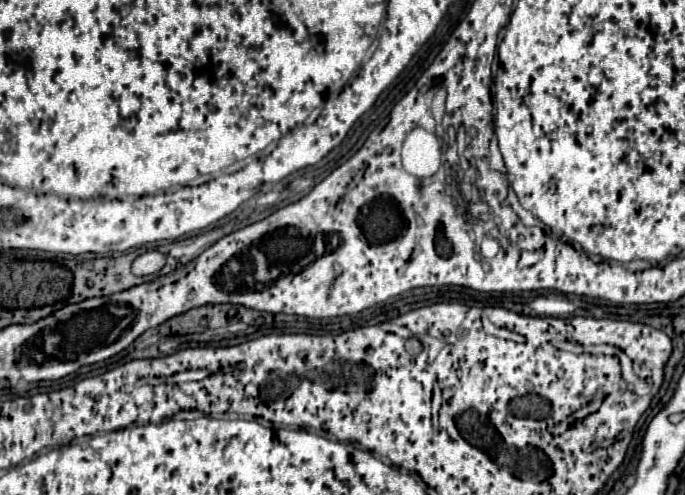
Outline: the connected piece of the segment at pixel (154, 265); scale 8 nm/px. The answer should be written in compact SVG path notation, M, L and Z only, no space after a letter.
M146 251L134 259L132 271L138 277L146 277L146 275L158 273L164 267L164 263L166 263L166 257L160 251Z

